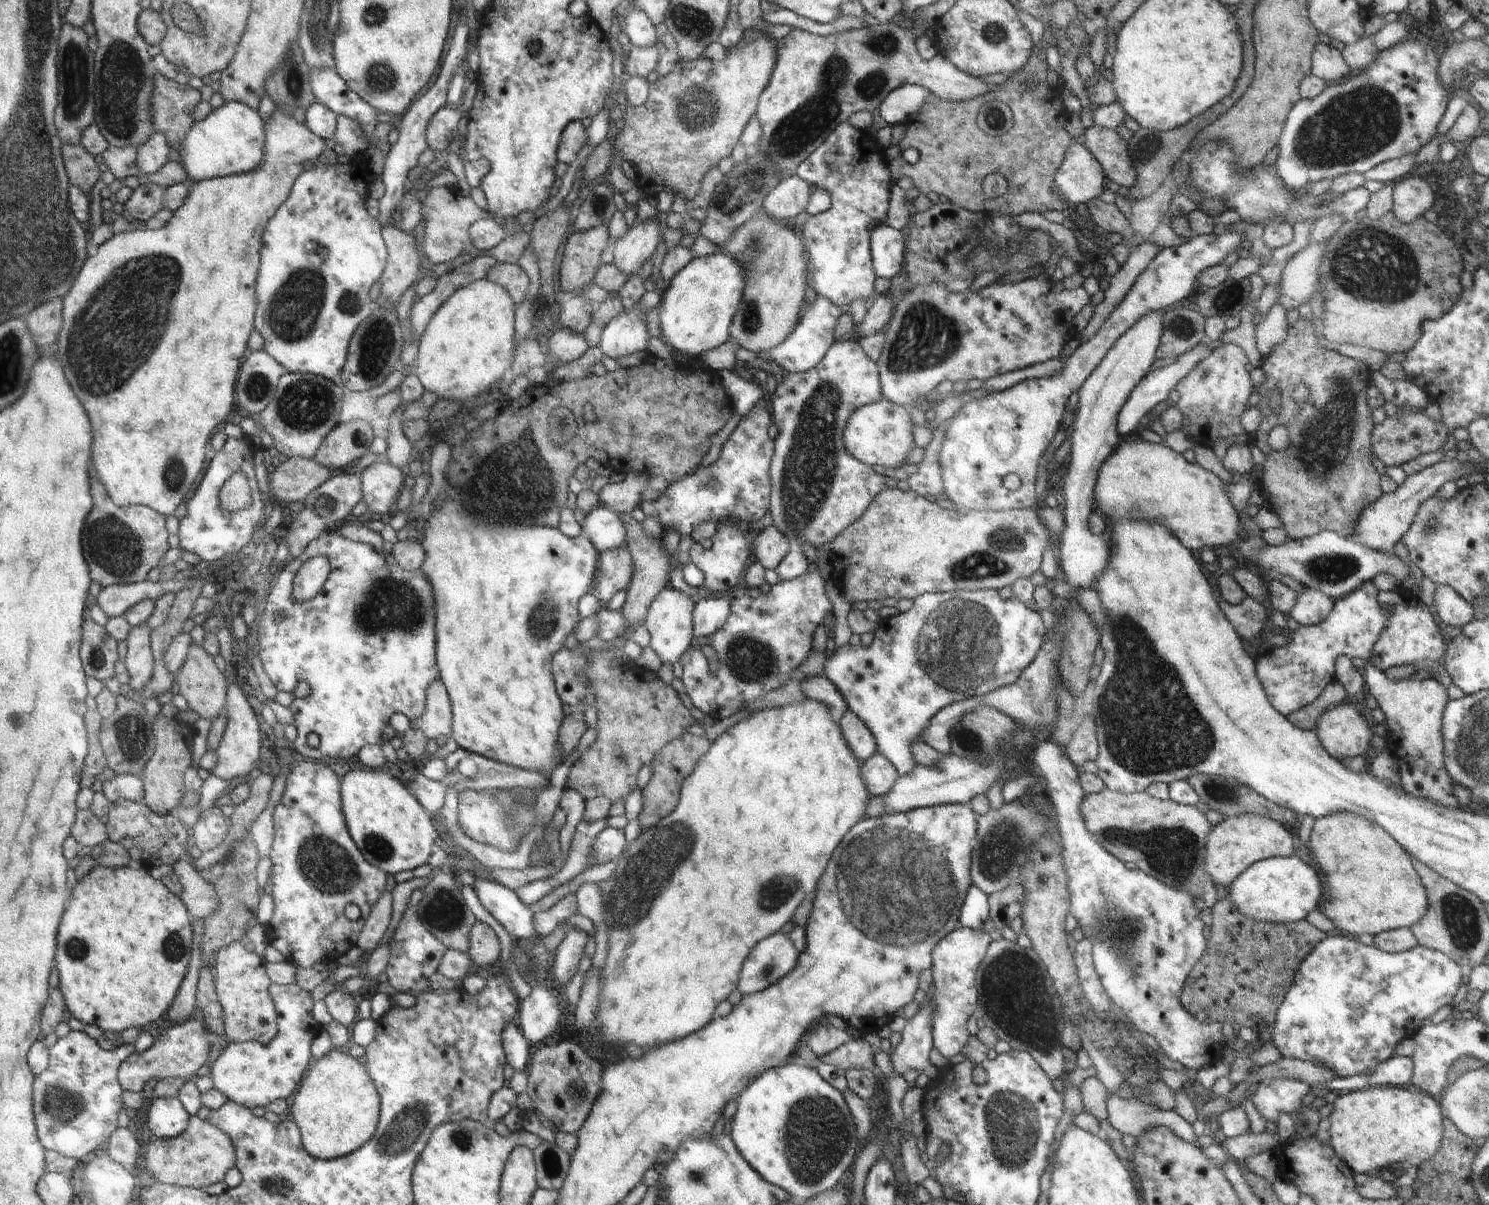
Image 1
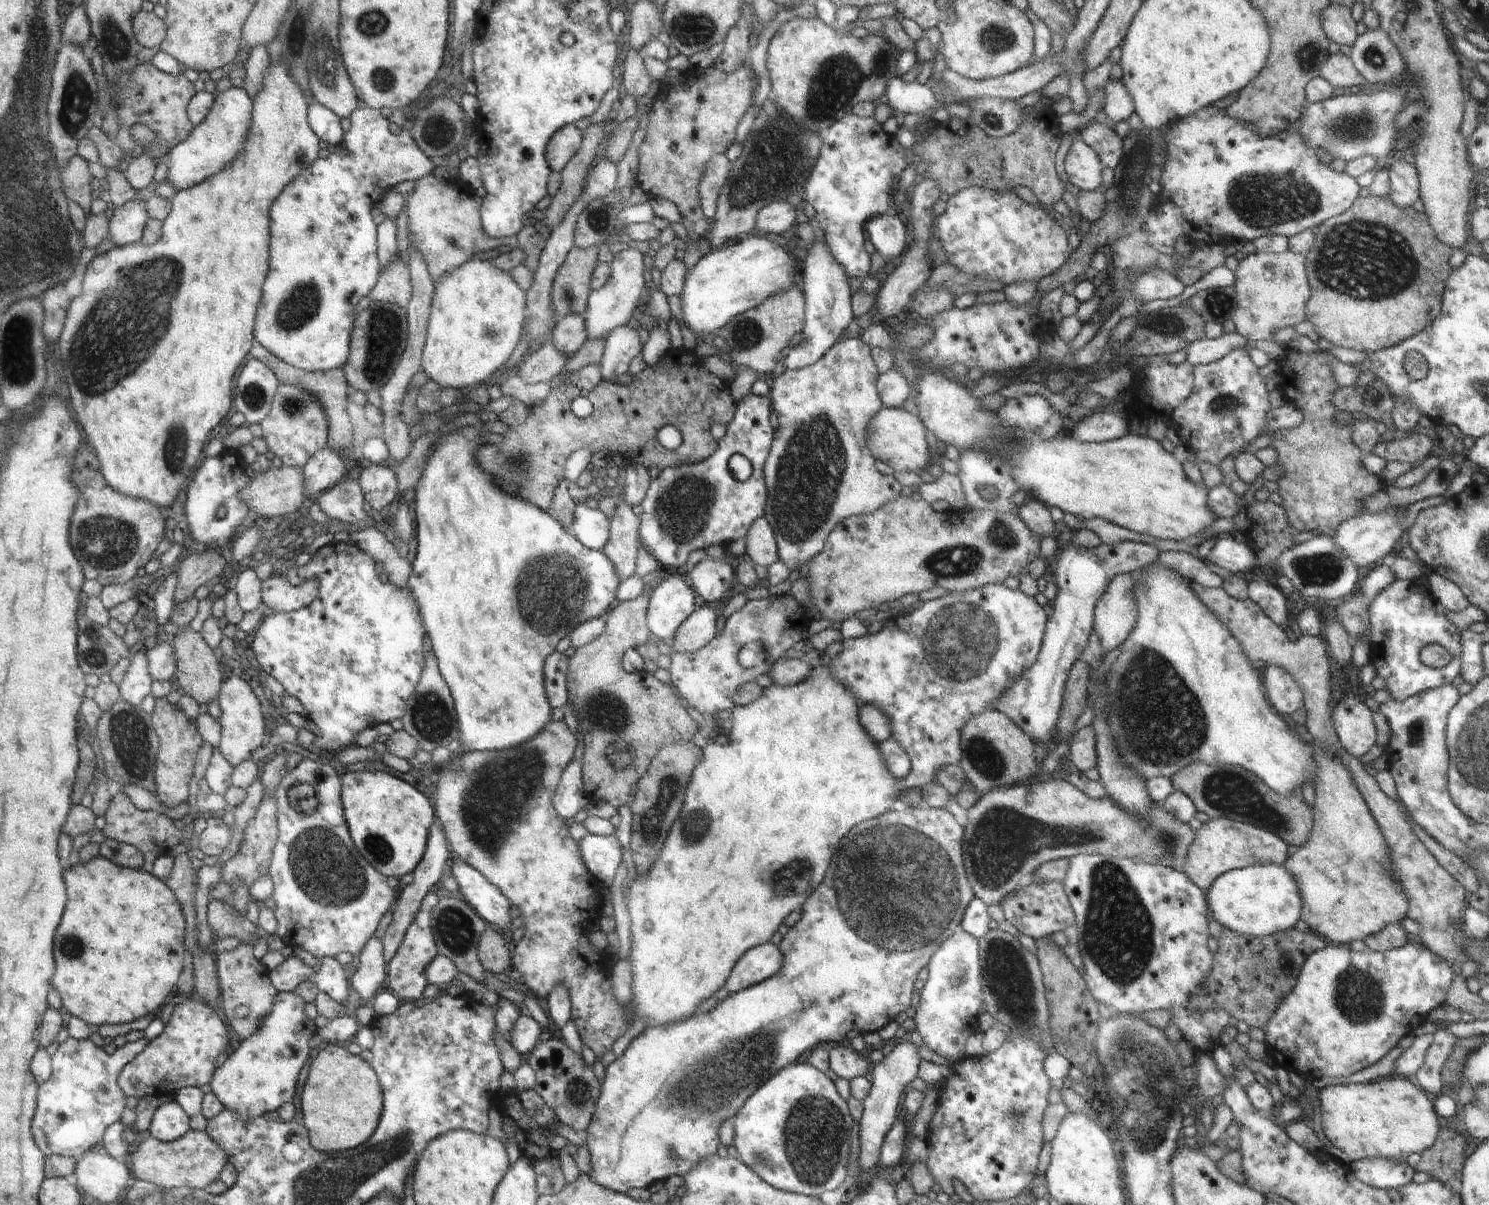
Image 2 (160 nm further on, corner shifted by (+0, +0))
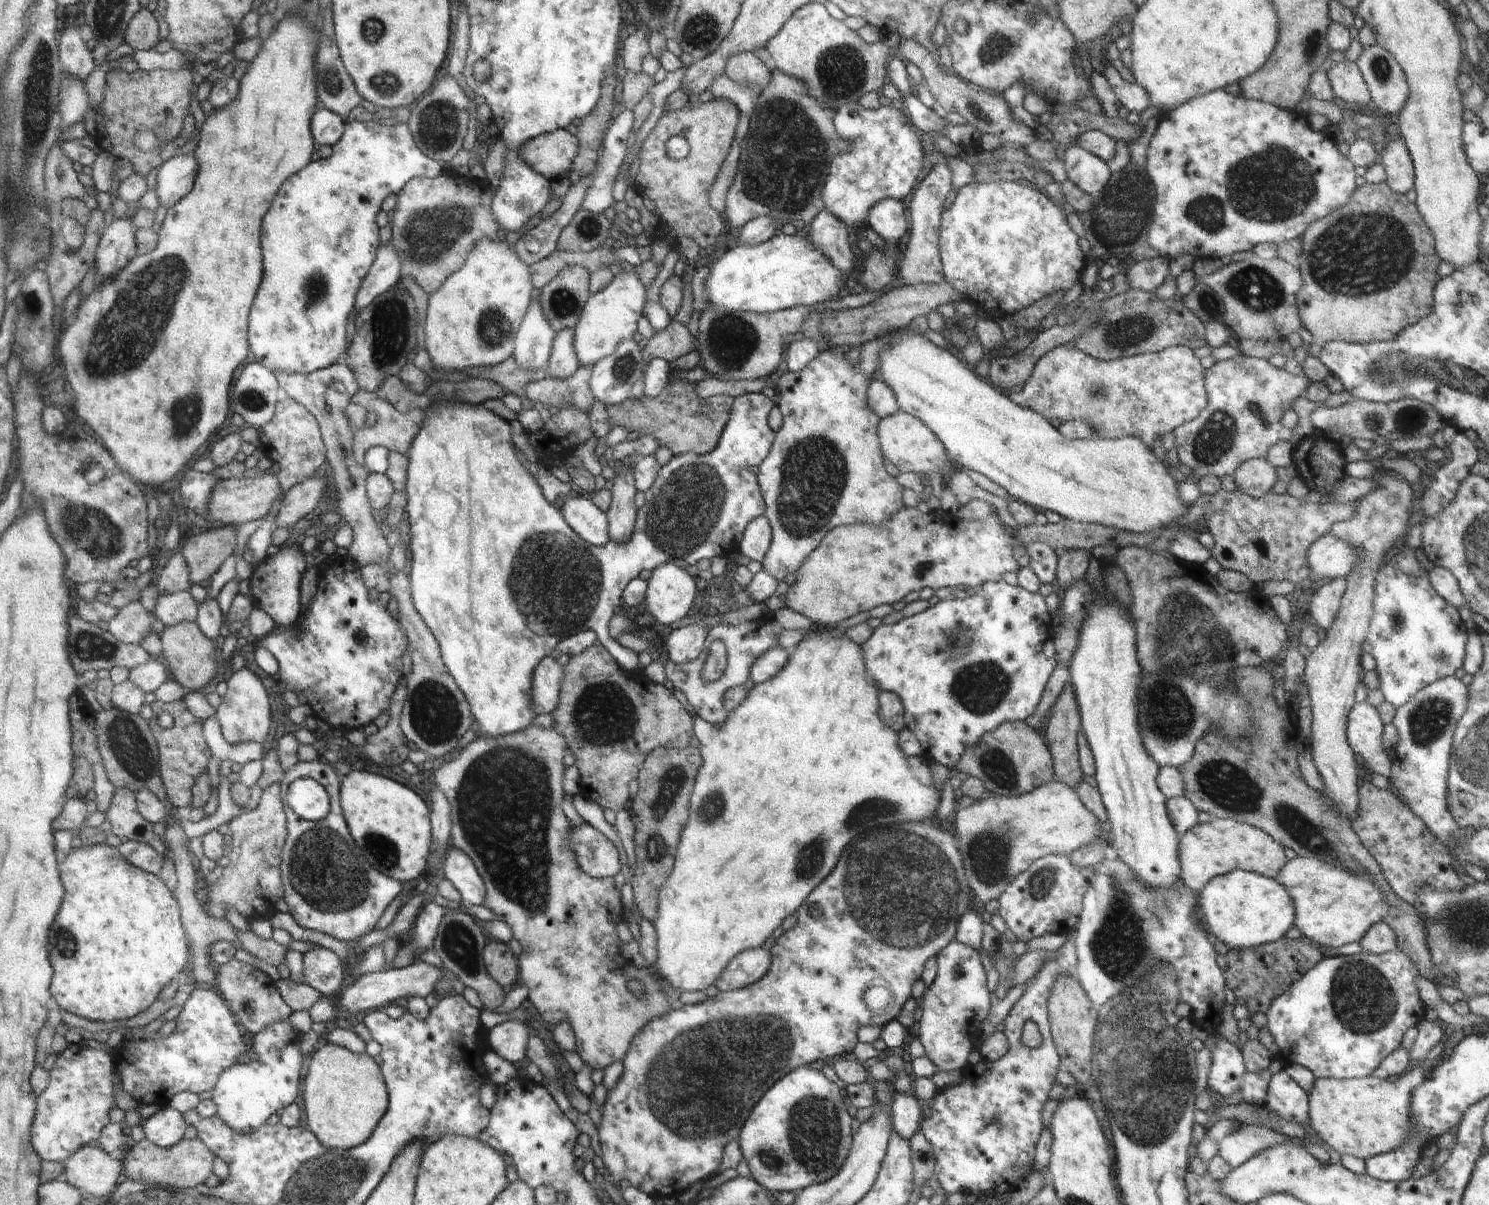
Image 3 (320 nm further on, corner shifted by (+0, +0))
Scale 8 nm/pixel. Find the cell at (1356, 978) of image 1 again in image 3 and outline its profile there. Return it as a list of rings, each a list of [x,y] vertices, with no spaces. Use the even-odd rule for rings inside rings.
[[[1402,951],[1394,953],[1356,953],[1355,955],[1335,955],[1333,952],[1326,952],[1323,959],[1314,968],[1311,968],[1302,975],[1290,988],[1281,995],[1278,995],[1267,1010],[1267,1029],[1273,1034],[1276,1044],[1279,1046],[1280,1057],[1284,1065],[1300,1064],[1306,1066],[1315,1078],[1337,1078],[1353,1079],[1372,1076],[1374,1069],[1389,1055],[1401,1046],[1402,1036],[1410,1026],[1418,1026],[1424,1018],[1422,1016],[1422,999],[1419,997],[1418,988],[1415,985],[1415,976],[1418,976],[1418,969],[1409,956]]]

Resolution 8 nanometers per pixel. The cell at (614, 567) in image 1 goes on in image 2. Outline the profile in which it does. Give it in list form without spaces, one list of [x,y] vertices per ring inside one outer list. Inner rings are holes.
[[[616,499],[616,510],[612,515],[609,542],[603,553],[613,562],[622,579],[629,579],[635,572],[636,553],[639,548],[639,516],[624,499]]]

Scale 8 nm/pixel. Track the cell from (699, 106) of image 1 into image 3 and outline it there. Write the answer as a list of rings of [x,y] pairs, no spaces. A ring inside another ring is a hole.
[[[728,99],[705,102],[697,108],[685,106],[677,112],[663,114],[643,141],[634,189],[654,202],[654,214],[660,222],[664,220],[668,224],[674,238],[688,236],[700,248],[706,248],[717,244],[720,234],[728,229],[728,223],[722,220],[720,213],[709,202],[709,192],[736,140],[734,133],[738,114],[736,104]],[[671,136],[682,136],[688,141],[690,151],[685,158],[671,159],[666,154],[666,141]]]

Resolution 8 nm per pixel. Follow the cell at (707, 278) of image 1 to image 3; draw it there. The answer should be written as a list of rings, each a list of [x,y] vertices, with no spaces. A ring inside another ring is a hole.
[[[781,231],[769,241],[755,247],[741,245],[716,257],[710,266],[710,274],[706,279],[708,302],[712,307],[724,307],[732,311],[750,311],[764,314],[793,309],[794,307],[816,306],[836,298],[845,285],[845,274],[812,242],[809,238],[785,235]]]

